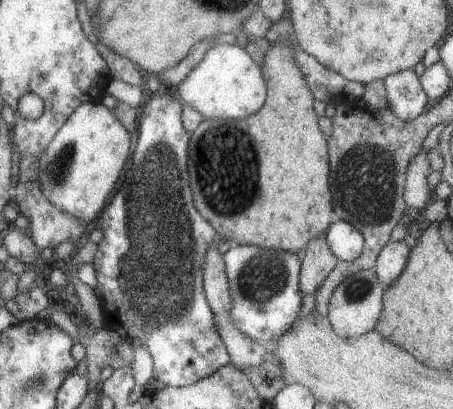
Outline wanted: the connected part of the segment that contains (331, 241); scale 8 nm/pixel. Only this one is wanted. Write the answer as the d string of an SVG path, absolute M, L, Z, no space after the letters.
M346 219L339 220L330 225L327 229L326 239L330 251L343 262L350 262L358 259L363 254L365 239L361 231Z

